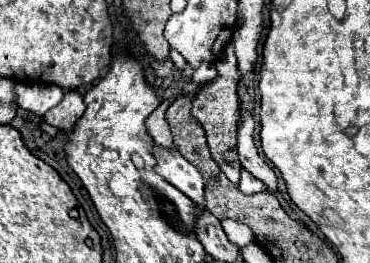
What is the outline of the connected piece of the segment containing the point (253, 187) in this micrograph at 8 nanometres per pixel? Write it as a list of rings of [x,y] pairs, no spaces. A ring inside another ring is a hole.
[[[241,171],[241,183],[239,183],[239,189],[247,195],[253,195],[253,193],[259,193],[259,191],[265,191],[265,183],[259,181],[257,177],[253,177],[249,171]]]

